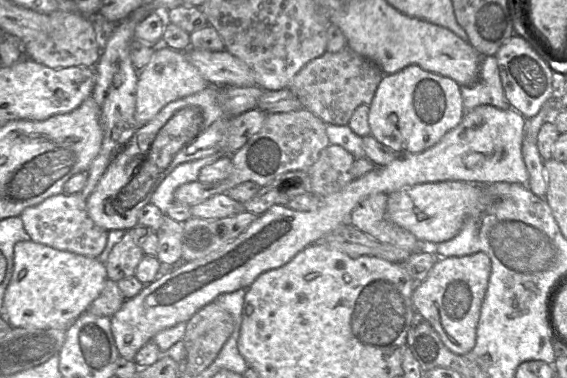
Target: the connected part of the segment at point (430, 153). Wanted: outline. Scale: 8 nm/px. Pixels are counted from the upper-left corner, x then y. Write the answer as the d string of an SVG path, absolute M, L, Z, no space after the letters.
M480 105L467 111L461 122L448 131L438 143L427 150L415 154L402 154L384 166L377 166L367 174L358 177L338 192L321 198L321 204L314 211L297 211L286 205L274 205L259 215L248 228L234 240L219 250L177 269L159 275L154 281L144 285L141 291L131 299L126 299L121 308L113 314L111 331L120 356L134 361L138 350L160 331L187 322L199 309L213 302L224 293L246 288L262 273L287 264L307 246L315 244L327 233L350 222L353 209L371 194L386 195L402 188L444 181L459 181L472 184L515 183L528 186L528 173L522 156L522 142L526 130L526 119L512 108L501 110L491 105Z

